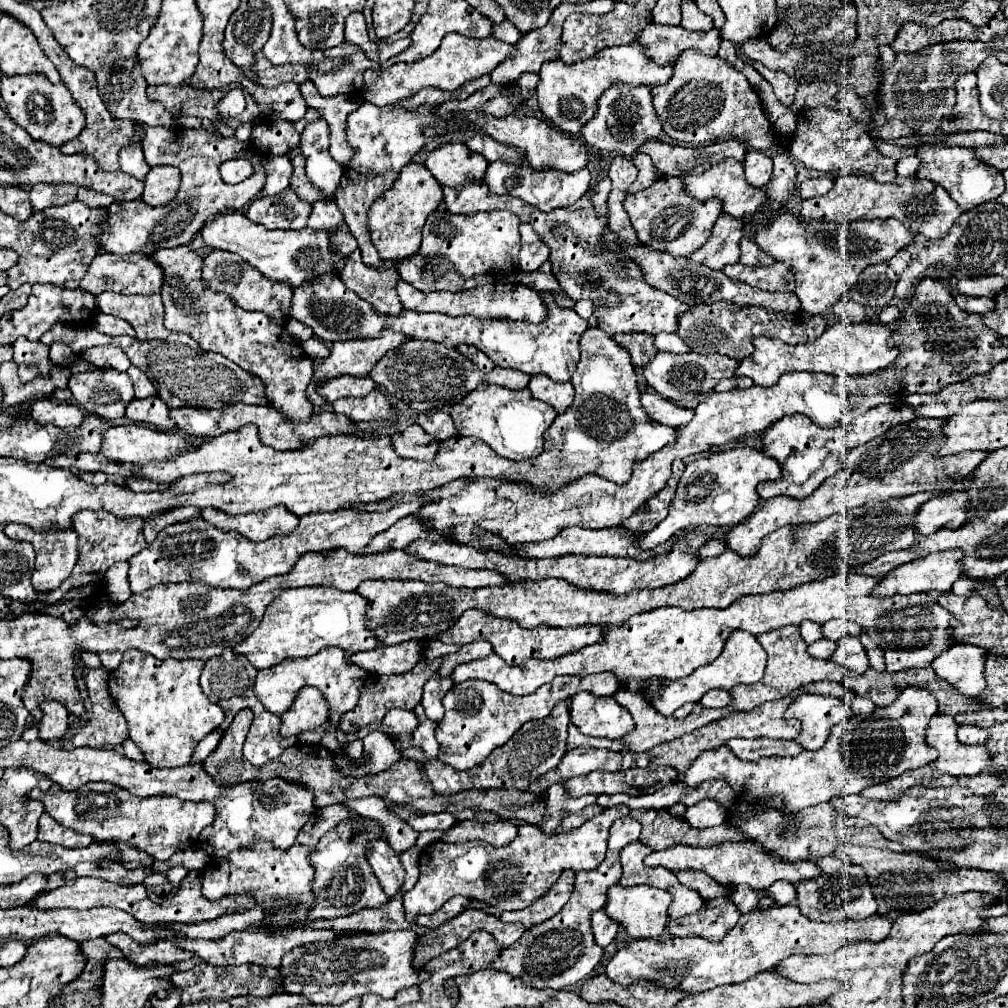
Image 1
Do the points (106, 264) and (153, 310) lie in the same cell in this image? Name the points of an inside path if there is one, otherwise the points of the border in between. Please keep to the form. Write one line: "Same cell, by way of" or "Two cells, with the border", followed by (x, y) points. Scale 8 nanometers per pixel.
Two cells, with the border (95, 296), (105, 292), (121, 293), (122, 295), (151, 295), (154, 293), (160, 293)

